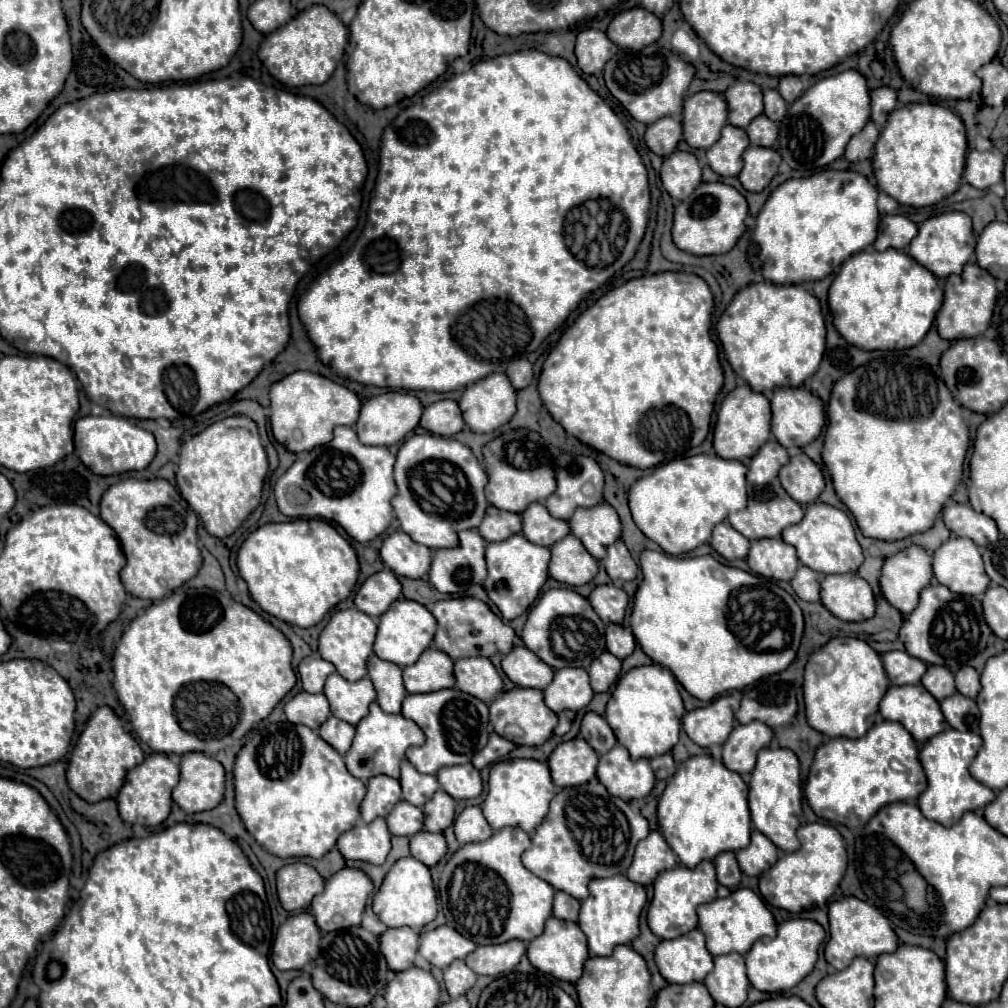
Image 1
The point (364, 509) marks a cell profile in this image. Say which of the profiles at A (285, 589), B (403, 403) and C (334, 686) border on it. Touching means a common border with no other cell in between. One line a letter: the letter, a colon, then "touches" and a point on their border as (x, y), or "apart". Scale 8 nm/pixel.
A: touches (319, 518)
B: touches (368, 444)
C: apart

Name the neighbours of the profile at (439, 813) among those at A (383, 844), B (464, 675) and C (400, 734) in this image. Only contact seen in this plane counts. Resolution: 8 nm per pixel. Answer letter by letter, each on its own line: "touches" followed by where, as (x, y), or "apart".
A: apart
B: apart
C: apart

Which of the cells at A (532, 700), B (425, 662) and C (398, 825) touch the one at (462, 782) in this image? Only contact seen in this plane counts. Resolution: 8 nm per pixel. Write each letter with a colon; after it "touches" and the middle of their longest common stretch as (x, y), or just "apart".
A: apart
B: apart
C: apart

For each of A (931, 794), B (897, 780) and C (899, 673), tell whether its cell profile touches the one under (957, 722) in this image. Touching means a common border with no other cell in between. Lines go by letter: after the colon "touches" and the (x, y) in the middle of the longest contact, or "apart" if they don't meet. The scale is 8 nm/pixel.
A: touches (963, 730)
B: apart
C: apart

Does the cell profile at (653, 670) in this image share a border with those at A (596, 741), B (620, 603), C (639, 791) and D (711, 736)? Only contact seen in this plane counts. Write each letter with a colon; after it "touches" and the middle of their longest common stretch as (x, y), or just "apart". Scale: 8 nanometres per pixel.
A: touches (611, 728)
B: apart
C: touches (631, 754)
D: touches (682, 720)

